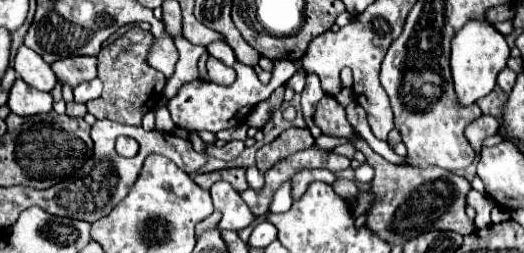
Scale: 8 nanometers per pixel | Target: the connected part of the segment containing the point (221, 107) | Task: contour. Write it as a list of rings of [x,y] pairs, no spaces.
[[[274,61],[272,79],[268,85],[262,85],[258,75],[254,73],[254,69],[248,65],[234,63],[234,71],[236,71],[236,81],[228,87],[216,85],[210,81],[202,81],[202,79],[182,85],[176,93],[176,97],[168,101],[168,111],[170,111],[176,127],[182,127],[188,131],[204,129],[204,131],[212,131],[212,133],[218,133],[218,131],[230,129],[230,127],[238,127],[244,123],[244,119],[252,111],[252,107],[256,107],[260,101],[268,99],[274,89],[288,83],[288,79],[294,73],[298,73],[298,67],[292,61]]]

